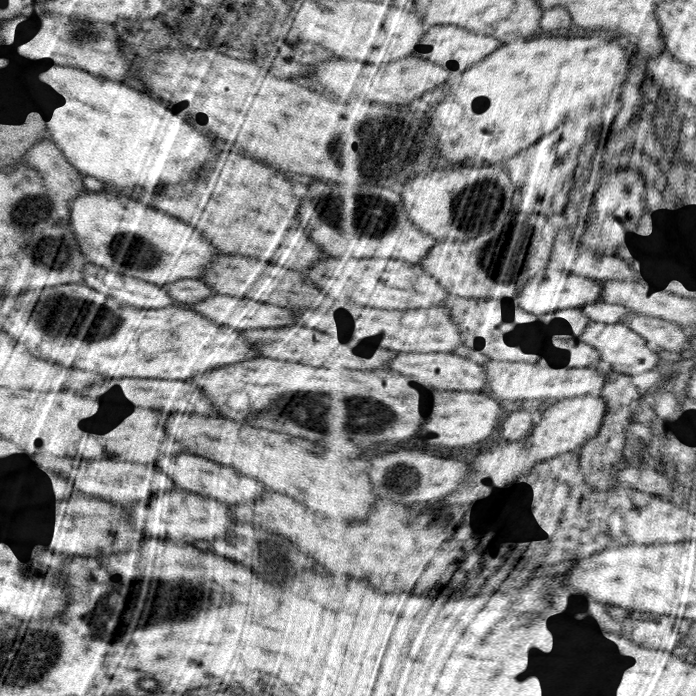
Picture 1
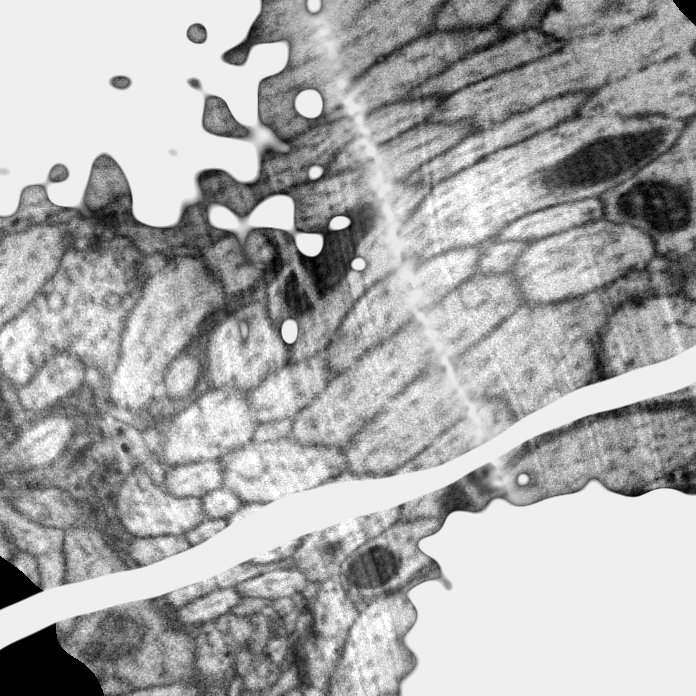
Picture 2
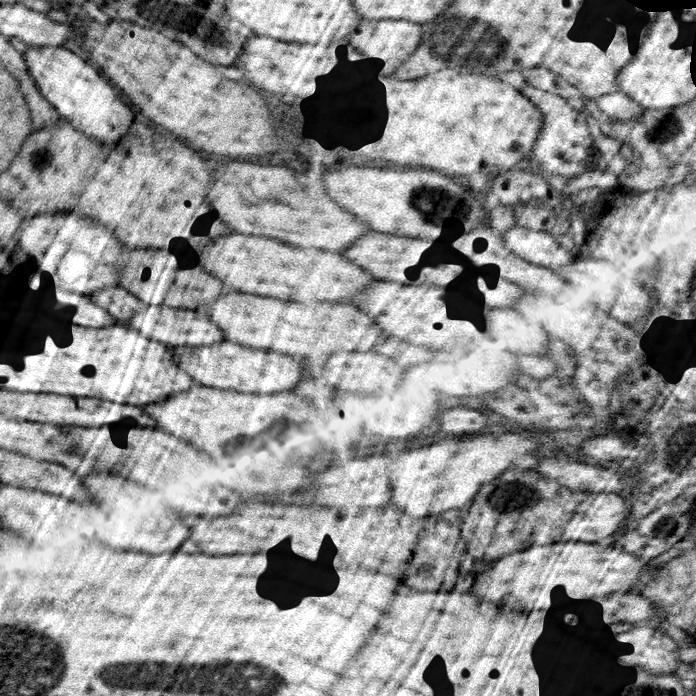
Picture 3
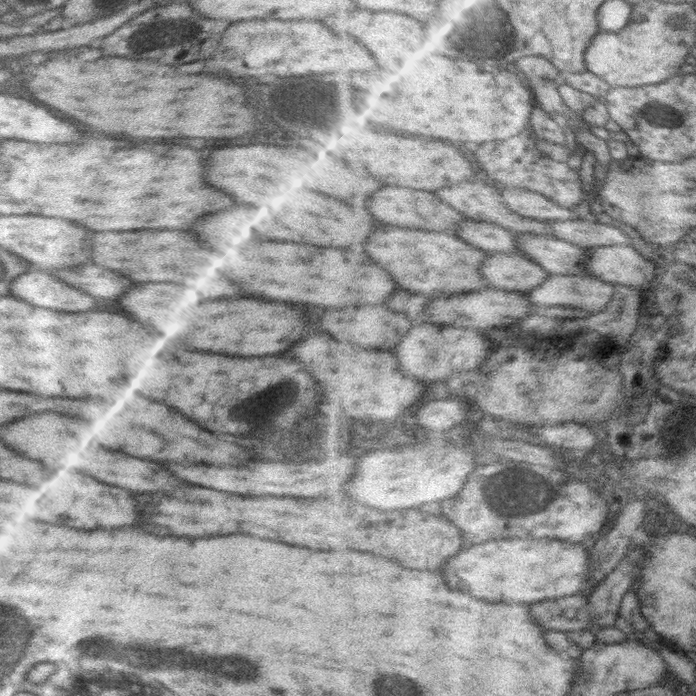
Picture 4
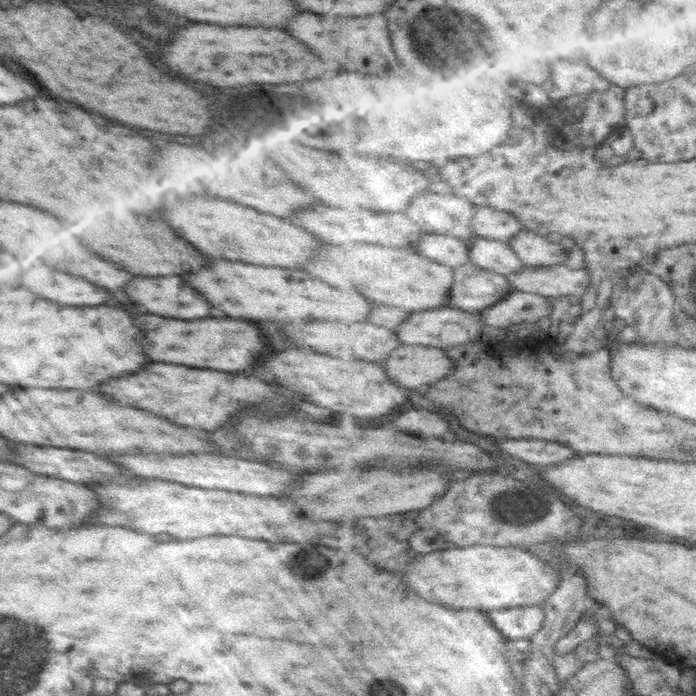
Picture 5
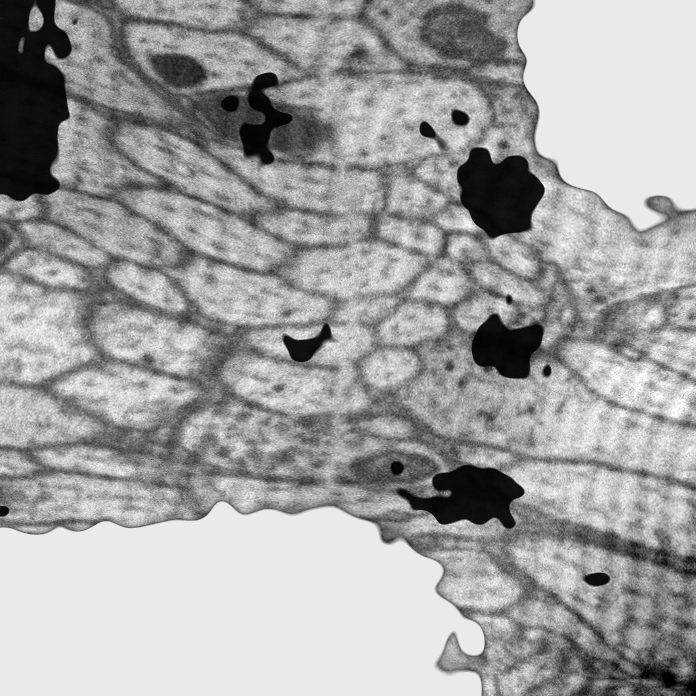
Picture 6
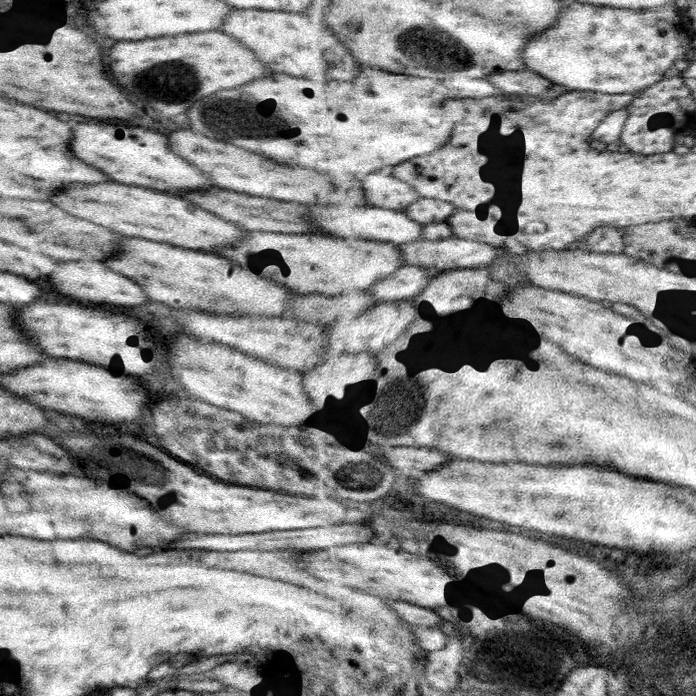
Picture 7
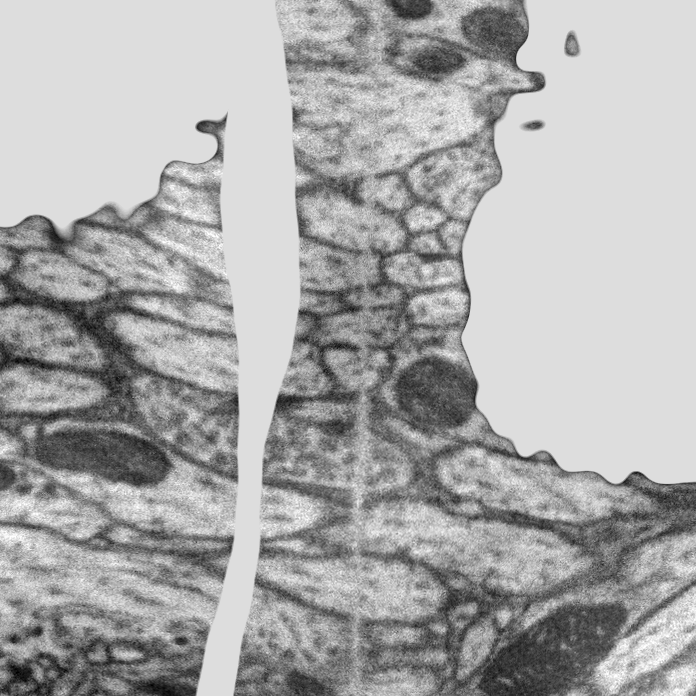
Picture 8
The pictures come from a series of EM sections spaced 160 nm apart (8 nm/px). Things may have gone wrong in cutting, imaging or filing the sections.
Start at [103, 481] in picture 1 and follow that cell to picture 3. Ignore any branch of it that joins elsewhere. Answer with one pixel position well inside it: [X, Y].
[8, 468]

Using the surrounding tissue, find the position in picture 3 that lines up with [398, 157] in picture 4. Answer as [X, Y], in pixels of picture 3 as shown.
[360, 196]

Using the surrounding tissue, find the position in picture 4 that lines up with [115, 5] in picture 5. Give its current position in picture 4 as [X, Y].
[121, 33]

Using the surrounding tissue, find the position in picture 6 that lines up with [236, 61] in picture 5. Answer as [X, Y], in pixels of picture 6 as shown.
[226, 69]

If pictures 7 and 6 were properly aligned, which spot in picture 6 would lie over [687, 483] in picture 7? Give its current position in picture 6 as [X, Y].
[661, 478]

